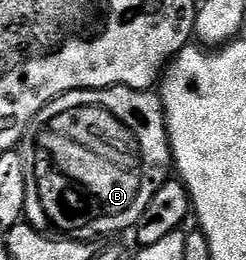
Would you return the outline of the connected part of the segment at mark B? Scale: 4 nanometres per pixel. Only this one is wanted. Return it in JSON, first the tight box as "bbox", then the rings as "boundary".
{"bbox":[18,87,173,241],"boundary":[[[105,87],[103,91],[71,91],[60,95],[52,103],[47,103],[34,121],[28,126],[28,131],[20,141],[18,148],[24,159],[26,169],[26,205],[24,213],[27,222],[31,223],[41,233],[51,232],[53,227],[57,236],[65,239],[81,241],[97,241],[103,235],[116,235],[119,231],[135,228],[136,223],[146,213],[146,205],[150,205],[150,197],[158,193],[162,184],[167,183],[173,170],[172,146],[168,144],[168,127],[164,124],[164,105],[155,90],[135,91],[129,87]]]}

